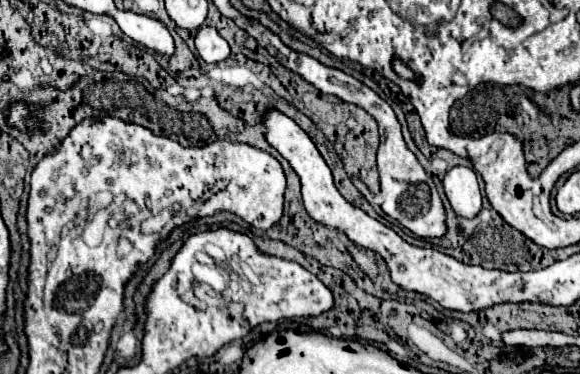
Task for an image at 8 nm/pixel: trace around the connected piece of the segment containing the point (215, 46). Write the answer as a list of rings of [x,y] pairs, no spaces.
[[[201,27],[197,31],[195,47],[205,63],[219,63],[229,57],[227,41],[213,27]]]

